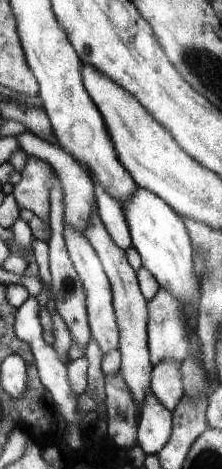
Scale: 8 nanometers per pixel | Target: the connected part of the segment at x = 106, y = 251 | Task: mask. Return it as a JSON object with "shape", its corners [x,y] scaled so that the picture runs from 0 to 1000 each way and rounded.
{"shape":[[[437,439],[419,446],[401,478],[374,499],[419,520],[423,535],[437,535],[450,546],[459,569],[505,606],[509,661],[523,665],[527,695],[541,699],[545,783],[536,789],[595,836],[608,851],[604,859],[631,872],[640,857],[653,853],[658,834],[676,832],[680,825],[680,791],[689,785],[662,738],[662,642],[649,640],[649,631],[631,623],[613,578],[581,563],[563,533],[541,531],[500,512],[495,499],[455,473]]]}

